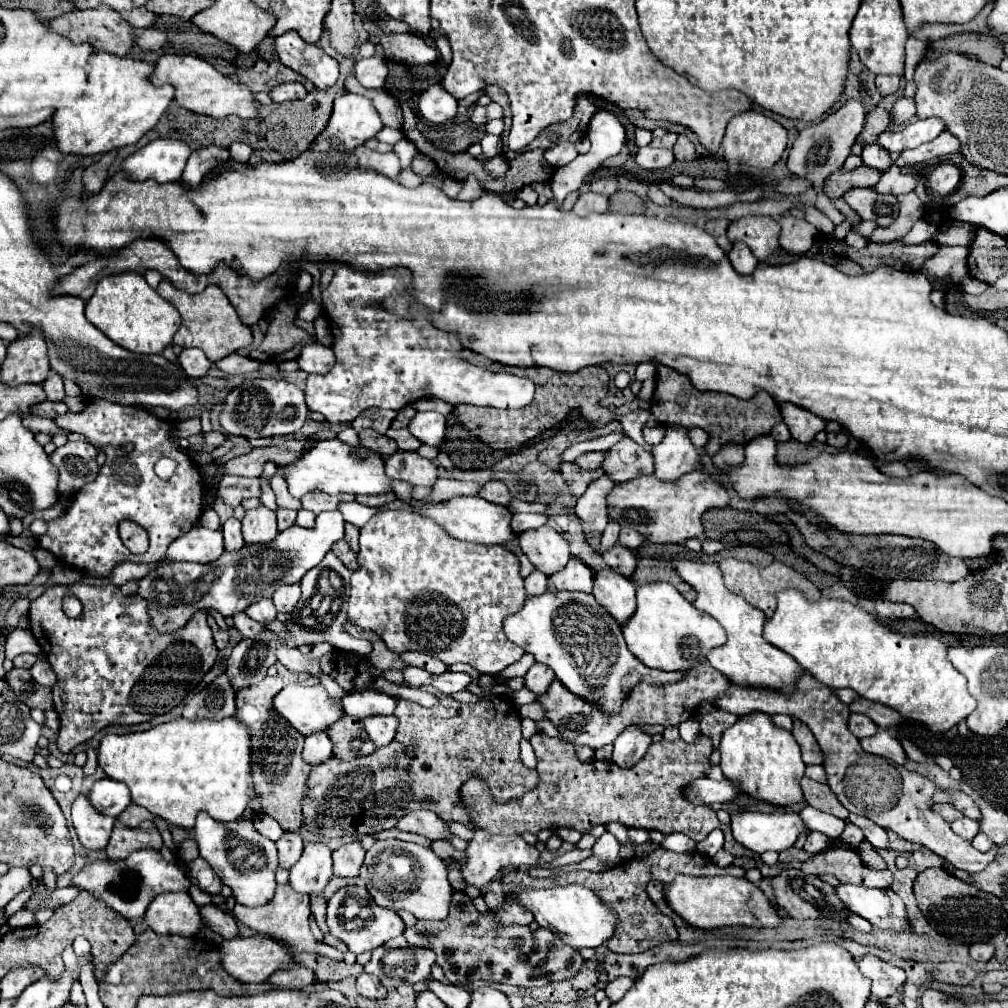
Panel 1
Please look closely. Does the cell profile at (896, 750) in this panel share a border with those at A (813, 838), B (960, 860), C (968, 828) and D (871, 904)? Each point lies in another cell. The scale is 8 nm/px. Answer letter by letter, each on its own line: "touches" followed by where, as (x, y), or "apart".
A: apart
B: touches (879, 755)
C: apart
D: apart

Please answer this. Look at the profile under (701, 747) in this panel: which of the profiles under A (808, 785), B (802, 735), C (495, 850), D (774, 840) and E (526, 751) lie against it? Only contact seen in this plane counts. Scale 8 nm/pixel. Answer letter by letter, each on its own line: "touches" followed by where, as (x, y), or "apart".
A: apart
B: apart
C: touches (492, 833)
D: touches (737, 840)
E: touches (534, 753)

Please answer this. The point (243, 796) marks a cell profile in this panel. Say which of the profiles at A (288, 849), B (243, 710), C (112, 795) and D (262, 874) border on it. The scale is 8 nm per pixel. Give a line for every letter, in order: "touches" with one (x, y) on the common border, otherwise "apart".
A: apart
B: touches (250, 757)
C: touches (123, 784)
D: touches (211, 818)

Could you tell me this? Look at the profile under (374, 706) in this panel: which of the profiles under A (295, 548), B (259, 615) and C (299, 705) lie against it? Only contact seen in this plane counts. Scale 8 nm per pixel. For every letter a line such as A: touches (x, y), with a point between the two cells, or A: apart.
A: apart
B: apart
C: touches (343, 706)

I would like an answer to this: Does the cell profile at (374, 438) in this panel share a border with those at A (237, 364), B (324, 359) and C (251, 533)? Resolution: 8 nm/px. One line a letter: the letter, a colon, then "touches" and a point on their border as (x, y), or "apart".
A: apart
B: apart
C: apart

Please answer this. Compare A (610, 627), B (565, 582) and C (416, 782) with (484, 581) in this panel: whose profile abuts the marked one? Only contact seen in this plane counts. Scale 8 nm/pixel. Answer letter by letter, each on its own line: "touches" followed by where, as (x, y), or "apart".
A: touches (505, 633)
B: apart
C: touches (488, 674)

